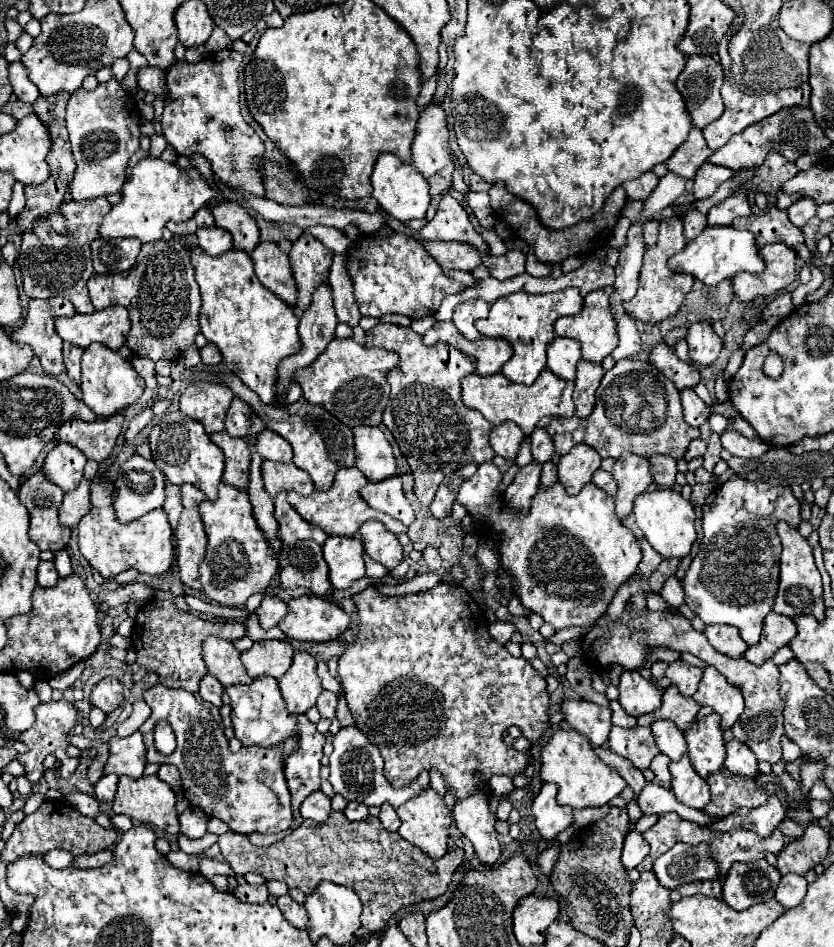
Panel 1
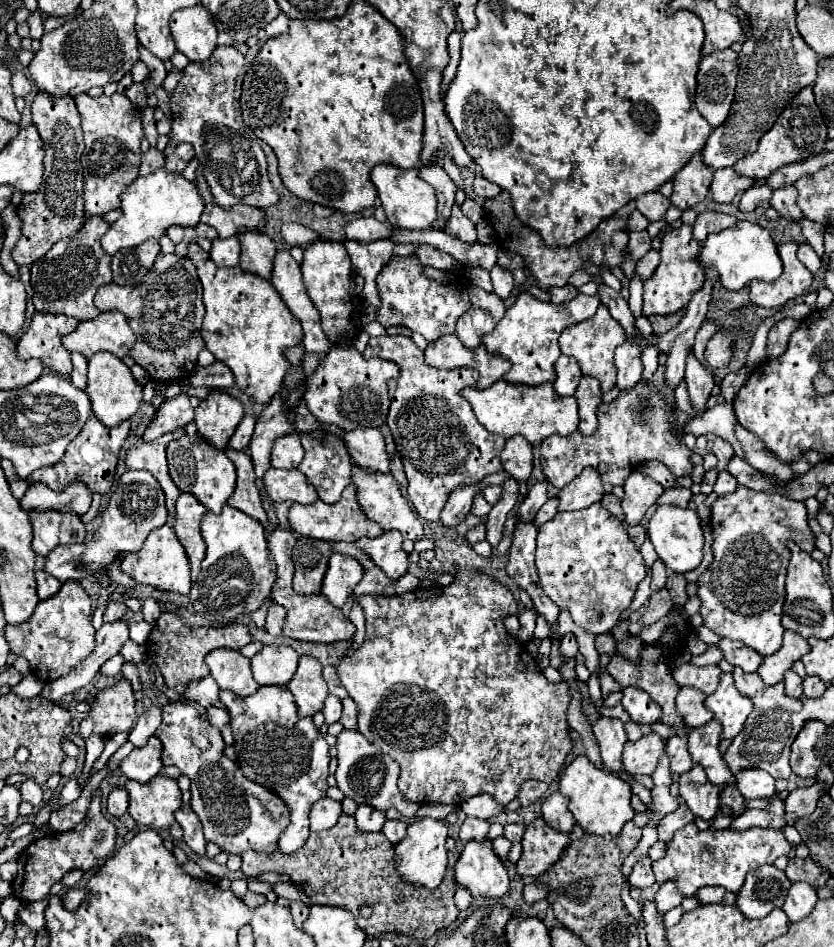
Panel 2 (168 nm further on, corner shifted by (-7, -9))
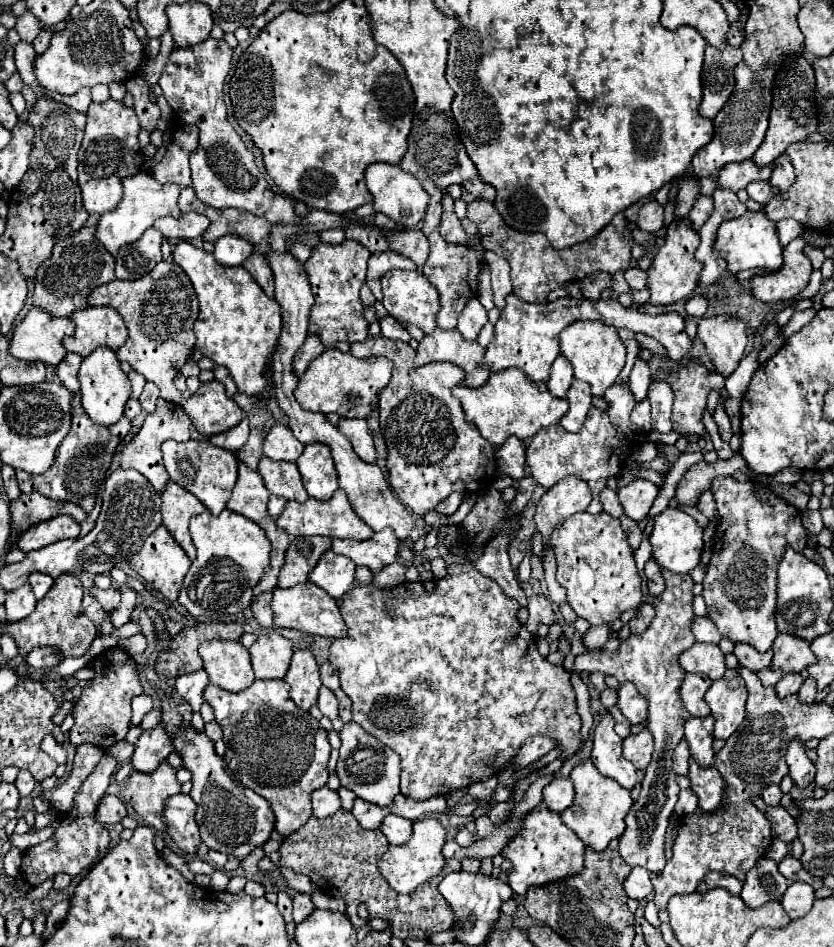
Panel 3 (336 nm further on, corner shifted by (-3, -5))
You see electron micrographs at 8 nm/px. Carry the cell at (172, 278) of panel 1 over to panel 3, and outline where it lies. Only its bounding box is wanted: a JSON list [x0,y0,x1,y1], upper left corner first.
[89,261,199,403]

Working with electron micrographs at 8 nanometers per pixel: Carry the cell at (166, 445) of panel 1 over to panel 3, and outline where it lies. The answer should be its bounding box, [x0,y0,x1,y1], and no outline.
[163,439,237,515]

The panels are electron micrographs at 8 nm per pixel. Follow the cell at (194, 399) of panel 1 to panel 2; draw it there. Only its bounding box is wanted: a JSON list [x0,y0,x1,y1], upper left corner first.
[195,389,243,449]

